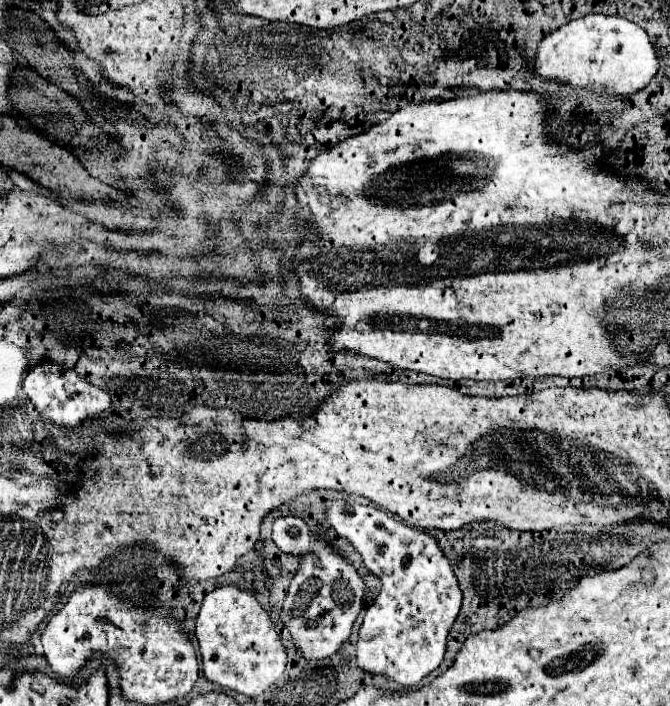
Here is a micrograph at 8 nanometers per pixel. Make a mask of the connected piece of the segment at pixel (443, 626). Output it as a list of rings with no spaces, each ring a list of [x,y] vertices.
[[[336,500],[326,508],[326,520],[340,538],[346,538],[354,546],[354,550],[362,556],[366,568],[370,568],[370,572],[374,572],[382,580],[382,590],[376,596],[374,604],[368,606],[364,622],[360,626],[360,638],[356,644],[356,666],[368,674],[384,676],[400,686],[416,686],[424,676],[428,676],[442,664],[448,632],[460,612],[462,592],[458,588],[458,580],[452,572],[450,562],[438,548],[434,536],[410,528],[374,506],[364,506],[350,500]]]

